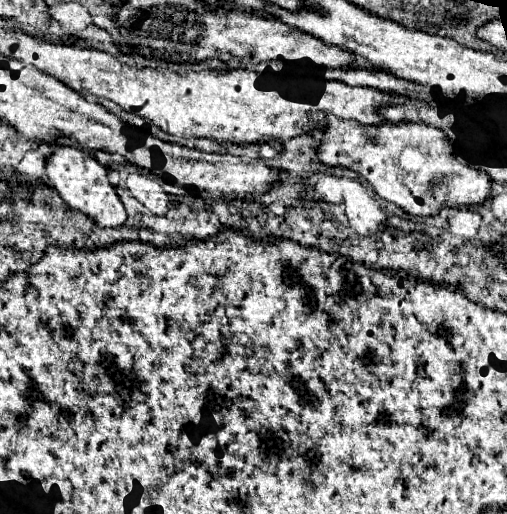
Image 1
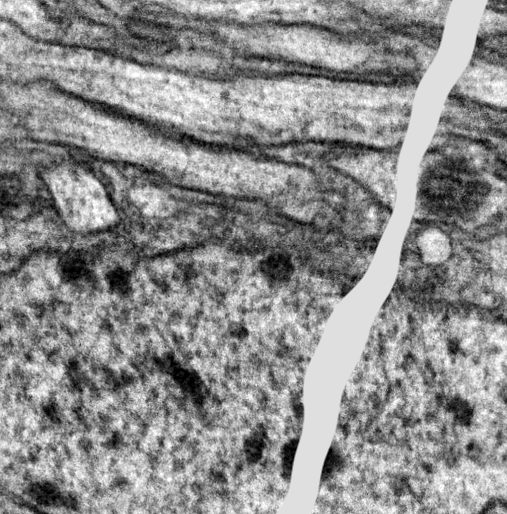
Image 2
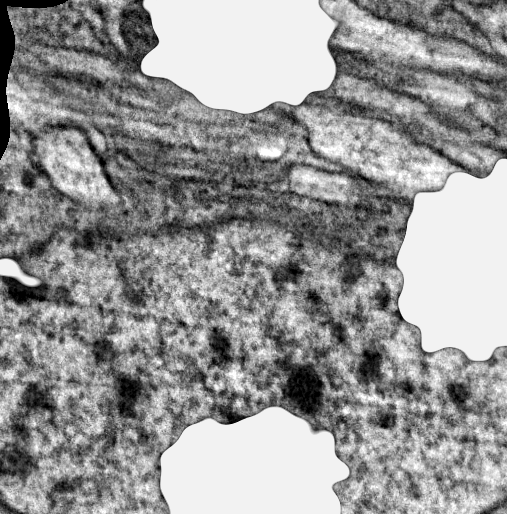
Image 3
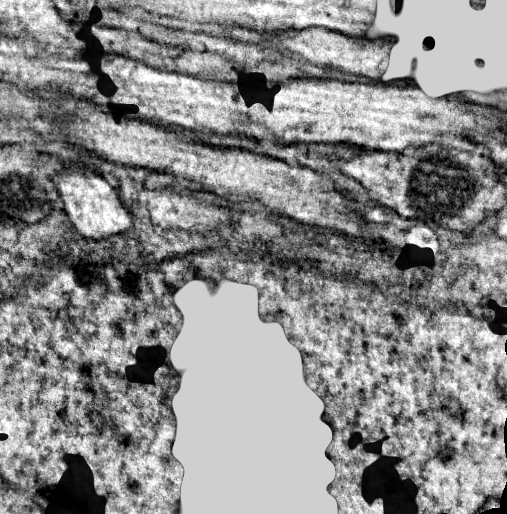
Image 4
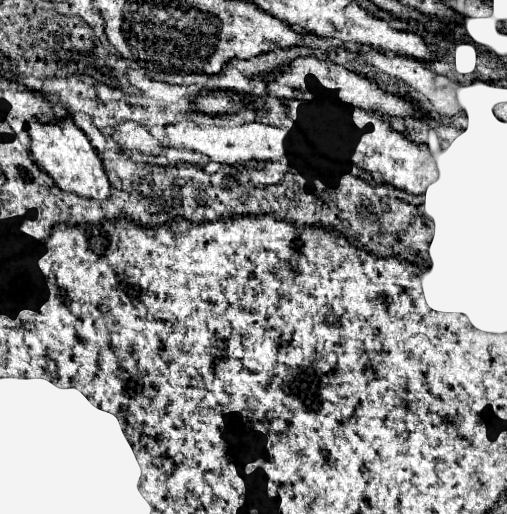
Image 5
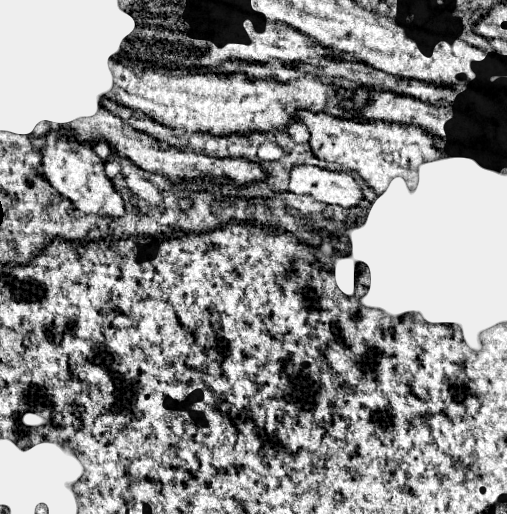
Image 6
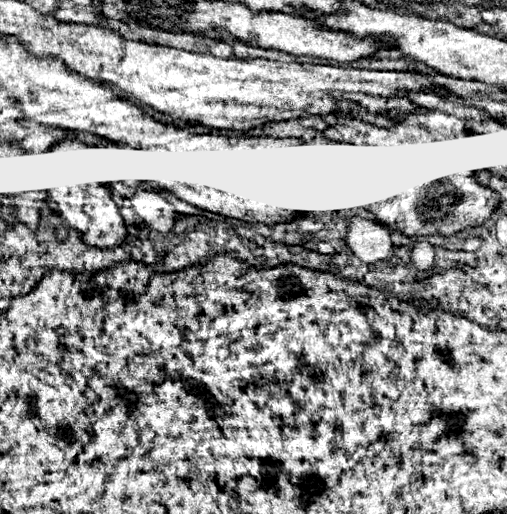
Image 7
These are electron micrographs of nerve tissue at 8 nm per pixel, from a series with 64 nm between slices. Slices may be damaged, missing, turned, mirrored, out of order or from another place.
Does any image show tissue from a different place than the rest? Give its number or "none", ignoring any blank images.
none

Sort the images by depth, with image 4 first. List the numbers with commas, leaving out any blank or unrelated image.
4, 2, 7, 1, 6, 3, 5

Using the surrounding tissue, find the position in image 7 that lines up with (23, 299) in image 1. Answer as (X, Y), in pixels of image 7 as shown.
(24, 320)

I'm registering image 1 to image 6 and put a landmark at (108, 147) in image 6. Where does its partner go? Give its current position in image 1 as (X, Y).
(108, 147)

